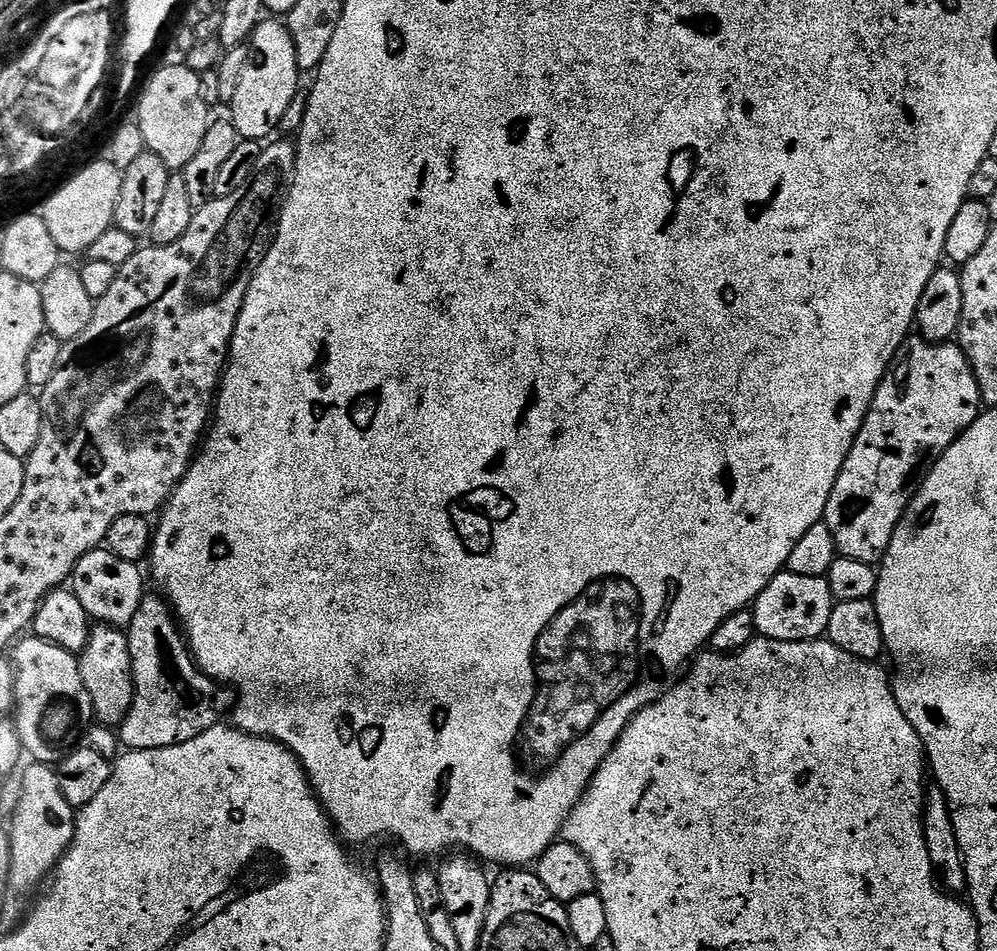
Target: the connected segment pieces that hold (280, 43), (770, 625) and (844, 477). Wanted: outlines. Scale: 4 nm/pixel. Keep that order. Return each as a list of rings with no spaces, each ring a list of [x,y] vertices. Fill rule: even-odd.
[[[279,19],[261,20],[247,49],[246,70],[242,70],[242,78],[238,78],[238,90],[234,90],[230,119],[241,140],[264,142],[277,131],[286,108],[294,101],[296,92],[301,91],[302,73],[298,58],[294,58],[294,42],[288,33],[288,25]]]
[[[790,571],[779,572],[762,590],[751,609],[756,631],[765,640],[802,642],[821,639],[828,631],[833,606],[832,591],[823,576],[806,578]]]
[[[919,334],[909,335],[895,363],[876,388],[862,430],[858,430],[858,438],[838,474],[838,482],[834,482],[834,490],[830,490],[830,502],[826,502],[823,523],[827,524],[830,534],[834,534],[837,553],[858,562],[879,565],[920,483],[947,448],[979,418],[981,411],[980,387],[959,343],[932,344]]]

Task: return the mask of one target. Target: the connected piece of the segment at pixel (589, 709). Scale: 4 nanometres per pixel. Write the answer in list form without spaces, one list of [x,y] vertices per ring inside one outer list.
[[[620,572],[592,576],[568,604],[560,604],[560,608],[544,620],[544,628],[540,628],[536,640],[532,640],[532,700],[528,700],[524,720],[520,720],[520,728],[516,728],[516,736],[512,736],[512,748],[508,748],[508,752],[512,752],[512,768],[516,768],[524,780],[540,784],[540,780],[548,780],[548,776],[564,764],[564,756],[568,756],[580,740],[588,740],[592,728],[596,728],[624,696],[632,696],[640,684],[648,684],[652,676],[668,676],[668,689],[674,687],[682,673],[677,668],[672,668],[672,672],[656,668],[656,660],[652,660],[648,652],[652,652],[652,648],[648,648],[648,632],[644,632],[644,592],[640,592],[640,584],[628,580],[628,576],[620,576]]]

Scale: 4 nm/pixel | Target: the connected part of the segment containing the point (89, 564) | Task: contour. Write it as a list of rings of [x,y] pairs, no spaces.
[[[101,546],[76,563],[72,571],[70,590],[76,595],[78,602],[82,602],[82,610],[86,610],[93,621],[124,630],[132,623],[134,614],[138,614],[138,606],[146,595],[144,576],[140,569],[139,563],[126,562],[108,551],[107,547]]]

